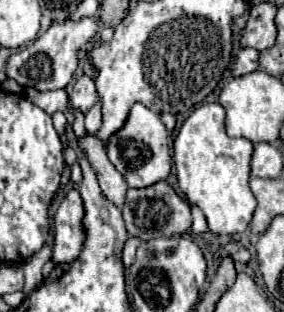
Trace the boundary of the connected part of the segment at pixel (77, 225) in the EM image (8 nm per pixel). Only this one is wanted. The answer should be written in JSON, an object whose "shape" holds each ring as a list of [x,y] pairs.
{"shape":[[[73,188],[65,194],[65,198],[61,200],[55,218],[53,218],[53,256],[51,260],[55,264],[65,264],[65,262],[73,262],[81,248],[83,248],[83,240],[85,240],[85,232],[83,232],[83,202],[79,192]]]}

